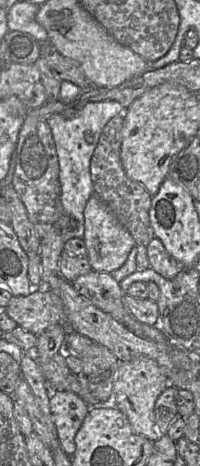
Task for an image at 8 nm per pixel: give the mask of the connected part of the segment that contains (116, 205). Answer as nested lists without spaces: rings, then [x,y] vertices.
[[[124,113],[117,114],[103,128],[90,162],[91,180],[94,194],[107,205],[117,220],[132,235],[136,244],[147,246],[155,237],[149,219],[152,196],[141,183],[128,178],[123,169],[120,160],[123,120]]]

